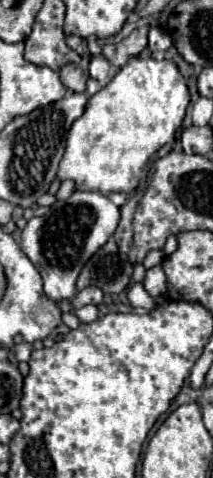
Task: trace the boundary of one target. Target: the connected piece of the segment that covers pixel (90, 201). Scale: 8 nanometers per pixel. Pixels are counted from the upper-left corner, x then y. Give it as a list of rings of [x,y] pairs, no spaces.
[[[74,191],[64,203],[54,203],[52,213],[32,217],[22,231],[22,251],[40,271],[44,293],[56,301],[70,301],[76,293],[76,279],[84,263],[112,237],[120,221],[118,207],[98,191]]]

